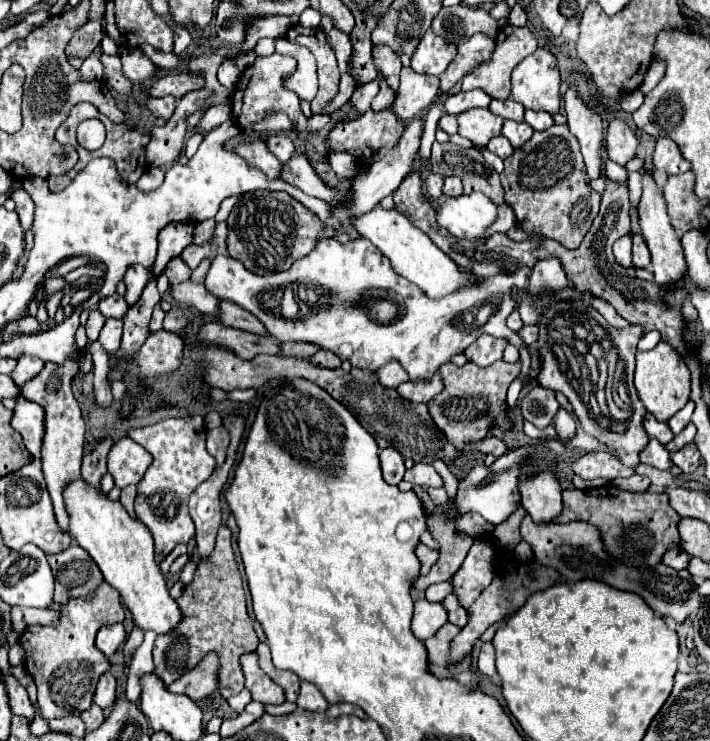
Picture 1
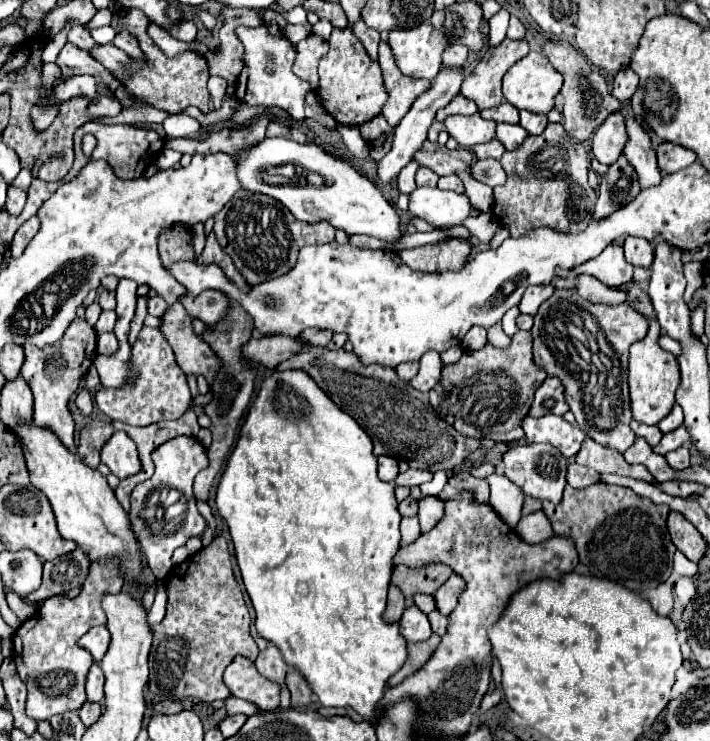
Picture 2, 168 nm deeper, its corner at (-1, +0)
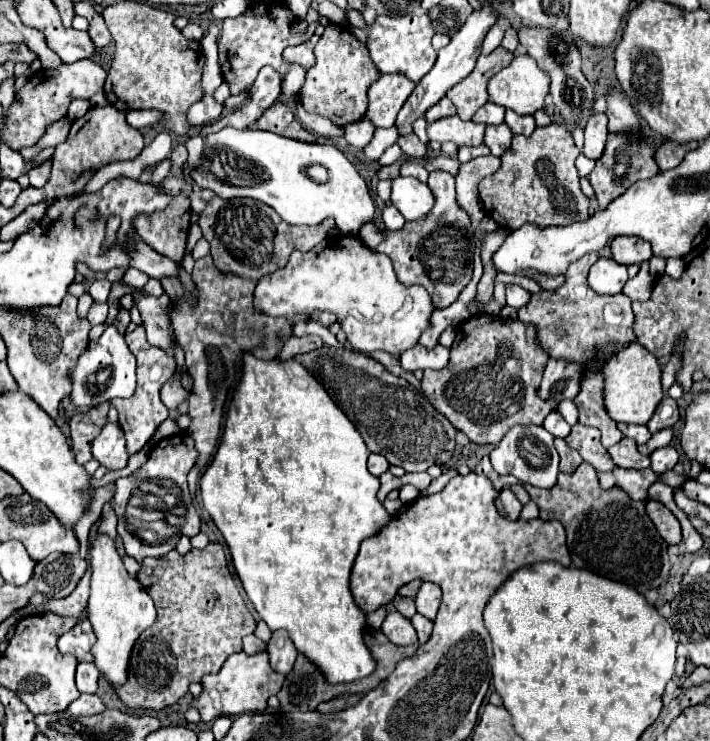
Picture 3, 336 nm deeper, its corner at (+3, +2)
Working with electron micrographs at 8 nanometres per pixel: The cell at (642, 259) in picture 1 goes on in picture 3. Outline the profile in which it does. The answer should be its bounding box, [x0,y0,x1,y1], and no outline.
[611,237,651,265]

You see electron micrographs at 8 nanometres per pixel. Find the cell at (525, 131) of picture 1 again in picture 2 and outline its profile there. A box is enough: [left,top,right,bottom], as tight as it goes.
[497,123,527,151]

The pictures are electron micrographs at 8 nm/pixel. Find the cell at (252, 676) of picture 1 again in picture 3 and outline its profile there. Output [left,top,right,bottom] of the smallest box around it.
[193,653,283,723]

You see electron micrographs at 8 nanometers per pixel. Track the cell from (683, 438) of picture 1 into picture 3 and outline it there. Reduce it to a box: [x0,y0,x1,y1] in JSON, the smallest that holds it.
[639,429,673,455]

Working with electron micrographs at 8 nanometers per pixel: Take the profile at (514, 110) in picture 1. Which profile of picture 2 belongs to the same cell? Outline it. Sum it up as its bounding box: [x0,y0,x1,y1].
[479,101,519,125]

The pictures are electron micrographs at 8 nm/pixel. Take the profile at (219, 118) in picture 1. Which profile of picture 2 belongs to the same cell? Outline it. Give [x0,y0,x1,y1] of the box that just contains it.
[163,113,201,137]

